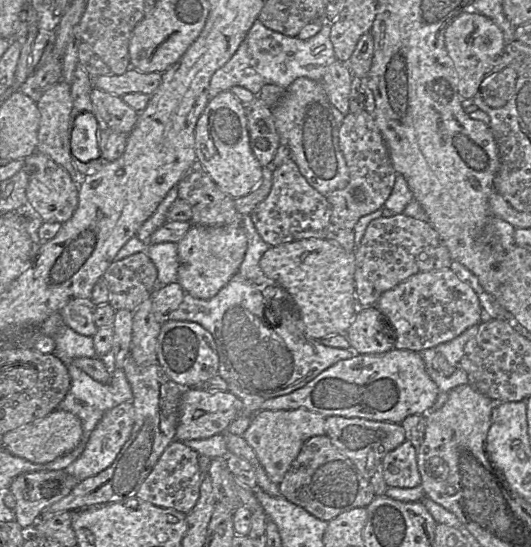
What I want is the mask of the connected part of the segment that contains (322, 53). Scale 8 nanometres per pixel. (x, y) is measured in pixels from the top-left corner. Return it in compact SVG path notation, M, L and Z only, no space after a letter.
M257 19L235 54L211 77L209 98L230 91L234 86L244 87L257 96L262 87L268 84L286 89L300 77L321 81L328 66L337 60L330 41L330 30L331 24L325 23L315 36L301 40L270 30Z

